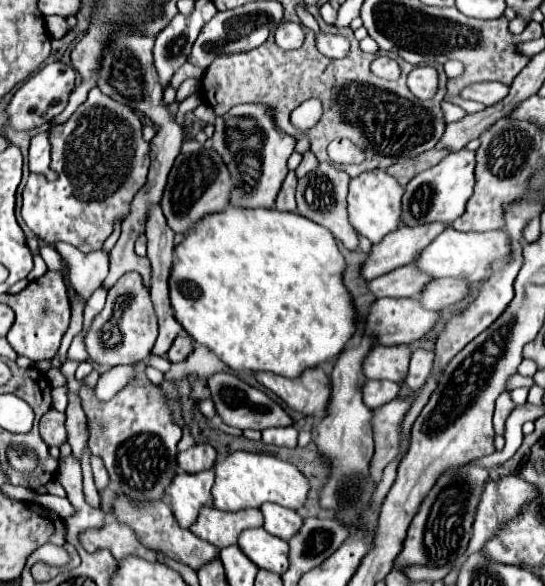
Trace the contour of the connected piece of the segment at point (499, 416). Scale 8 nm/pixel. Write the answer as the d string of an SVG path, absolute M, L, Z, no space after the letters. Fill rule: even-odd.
M502 393L498 399L496 399L496 409L494 409L494 429L498 435L504 435L504 423L508 419L508 415L514 411L514 401L510 399L510 393Z

